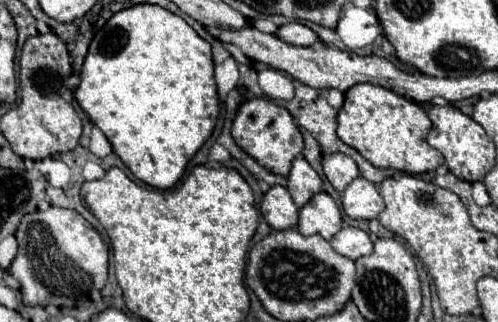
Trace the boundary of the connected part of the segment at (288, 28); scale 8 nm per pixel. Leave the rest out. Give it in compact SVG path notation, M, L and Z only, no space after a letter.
M302 23L282 25L280 31L278 31L278 37L282 41L290 43L290 45L304 45L304 47L312 47L312 45L316 45L320 41L318 35L310 27L302 25Z

